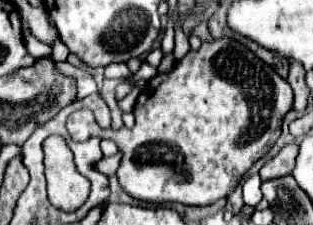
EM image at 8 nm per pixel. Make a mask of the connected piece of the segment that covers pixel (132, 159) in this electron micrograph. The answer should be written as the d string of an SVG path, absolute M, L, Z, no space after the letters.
M222 37L212 43L202 43L198 51L190 49L174 63L172 71L158 73L146 83L134 105L136 123L132 129L102 129L93 113L82 109L68 117L68 131L75 141L82 142L92 137L112 139L122 149L118 181L130 197L150 203L176 201L184 205L210 205L228 197L254 161L258 161L274 145L280 137L282 119L292 109L292 103L292 87L272 65L258 59L234 37Z

